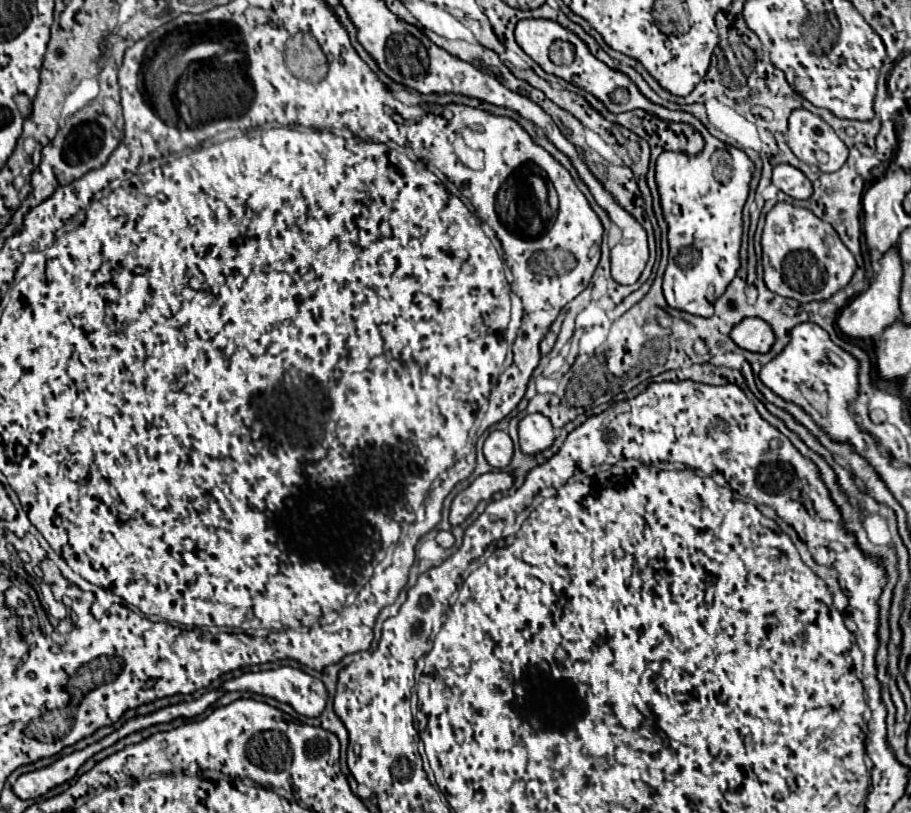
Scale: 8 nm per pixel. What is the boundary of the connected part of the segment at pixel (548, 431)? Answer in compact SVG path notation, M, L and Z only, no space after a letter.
M528 414L518 424L518 438L524 454L538 454L552 446L554 430L546 416Z

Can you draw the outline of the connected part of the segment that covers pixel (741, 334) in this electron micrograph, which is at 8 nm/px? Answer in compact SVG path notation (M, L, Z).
M744 318L740 324L732 328L730 338L740 348L748 352L760 352L760 354L766 354L776 340L770 324L762 318Z

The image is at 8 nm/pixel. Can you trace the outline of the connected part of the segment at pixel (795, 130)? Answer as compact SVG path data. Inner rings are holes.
M794 110L788 118L788 146L794 152L794 156L802 162L806 162L808 166L816 166L820 172L836 172L844 166L846 158L848 158L848 148L846 144L836 136L836 132L816 114L808 112L808 110ZM824 152L826 158L818 160L818 154Z

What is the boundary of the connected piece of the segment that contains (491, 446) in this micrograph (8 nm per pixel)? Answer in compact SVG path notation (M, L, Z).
M490 432L484 442L484 458L492 468L506 468L512 460L512 440L506 432Z

